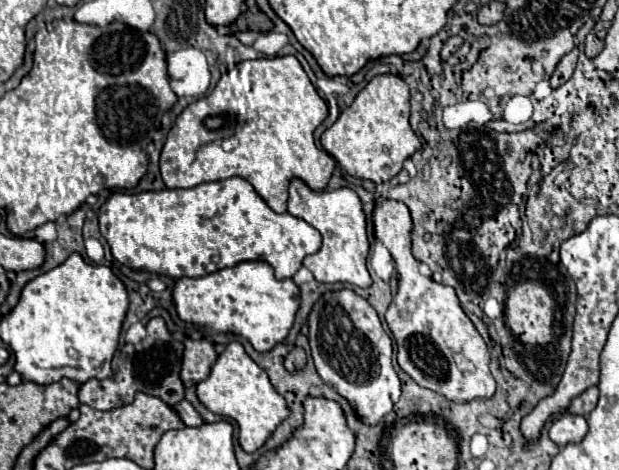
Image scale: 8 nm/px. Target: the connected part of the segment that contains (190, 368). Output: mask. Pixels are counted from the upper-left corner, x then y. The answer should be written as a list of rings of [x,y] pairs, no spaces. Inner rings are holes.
[[[188,339],[184,351],[184,365],[182,365],[182,381],[188,383],[200,383],[210,375],[212,365],[218,359],[218,353],[214,349],[214,343],[206,339]]]

